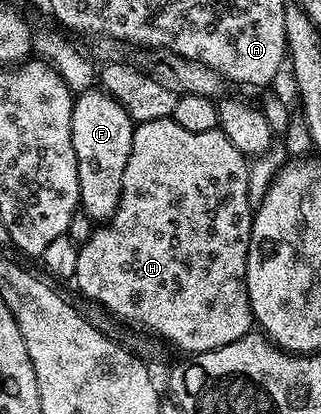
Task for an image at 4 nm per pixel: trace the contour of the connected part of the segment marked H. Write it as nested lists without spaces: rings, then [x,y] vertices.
[[[165,119],[141,121],[133,131],[133,147],[129,151],[129,163],[125,163],[125,179],[121,187],[121,199],[117,203],[117,211],[110,221],[100,224],[84,245],[79,246],[77,255],[77,271],[73,278],[76,285],[85,296],[99,305],[104,305],[115,317],[123,321],[132,321],[135,325],[144,325],[151,333],[164,337],[171,345],[180,349],[180,354],[194,355],[213,351],[217,347],[225,347],[225,343],[233,343],[241,339],[246,333],[252,332],[253,318],[251,304],[247,294],[247,256],[251,242],[251,222],[253,220],[253,206],[249,203],[249,161],[221,130],[213,131],[185,131],[181,123]]]

